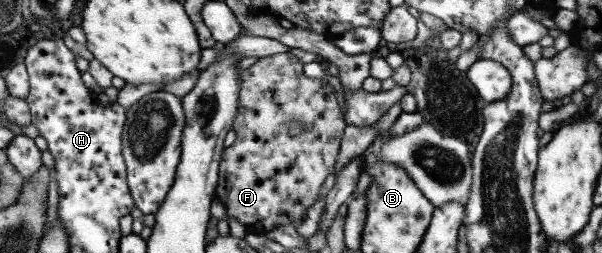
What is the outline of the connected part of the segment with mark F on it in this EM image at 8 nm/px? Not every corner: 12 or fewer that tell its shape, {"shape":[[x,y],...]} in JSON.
{"shape":[[298,55],[240,70],[213,198],[296,228],[346,127]]}

